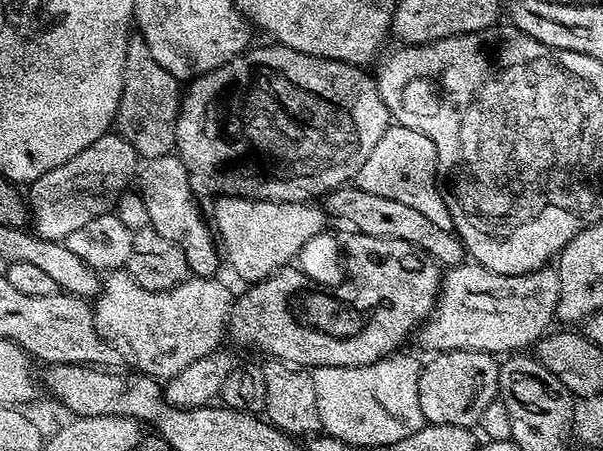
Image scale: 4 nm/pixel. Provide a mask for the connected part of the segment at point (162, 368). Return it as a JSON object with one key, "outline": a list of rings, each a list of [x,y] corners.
{"outline":[[[123,268],[108,270],[99,275],[98,287],[93,294],[83,298],[83,305],[88,314],[91,331],[100,341],[103,339],[121,346],[125,353],[124,363],[132,373],[169,384],[179,376],[179,372],[183,372],[183,368],[191,368],[206,357],[208,350],[210,353],[227,305],[227,290],[225,292],[221,284],[217,280],[182,280],[162,290],[148,290],[135,284],[135,280],[131,280],[131,276],[127,276]]]}

